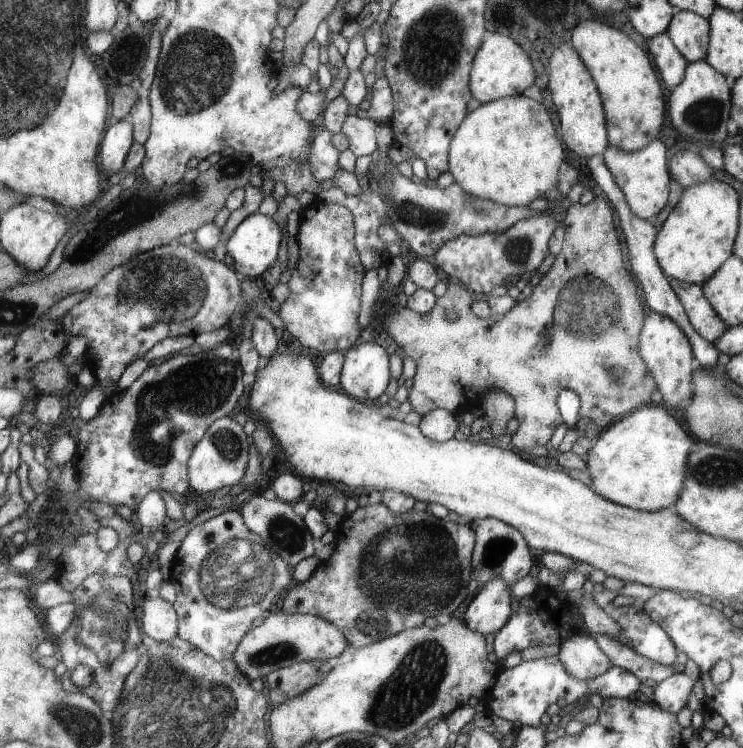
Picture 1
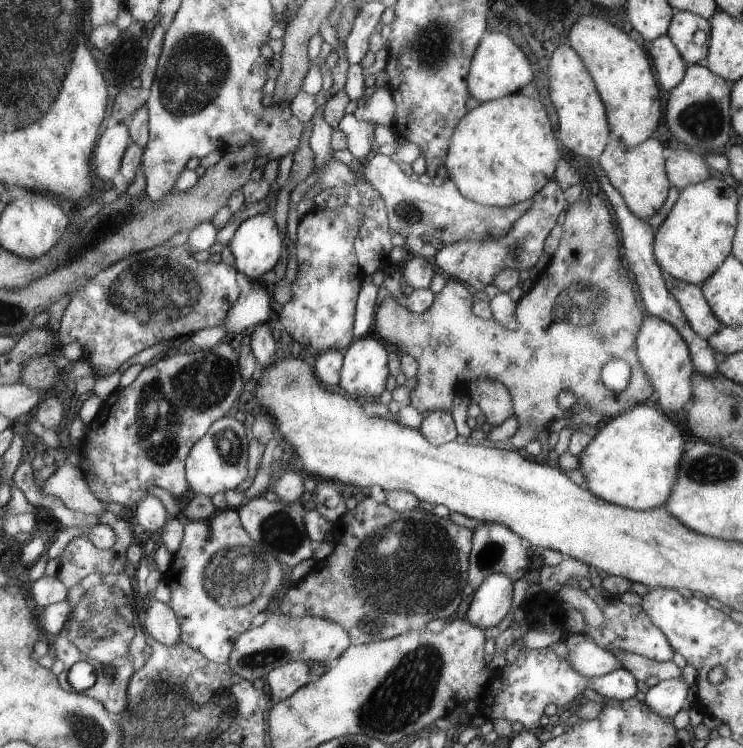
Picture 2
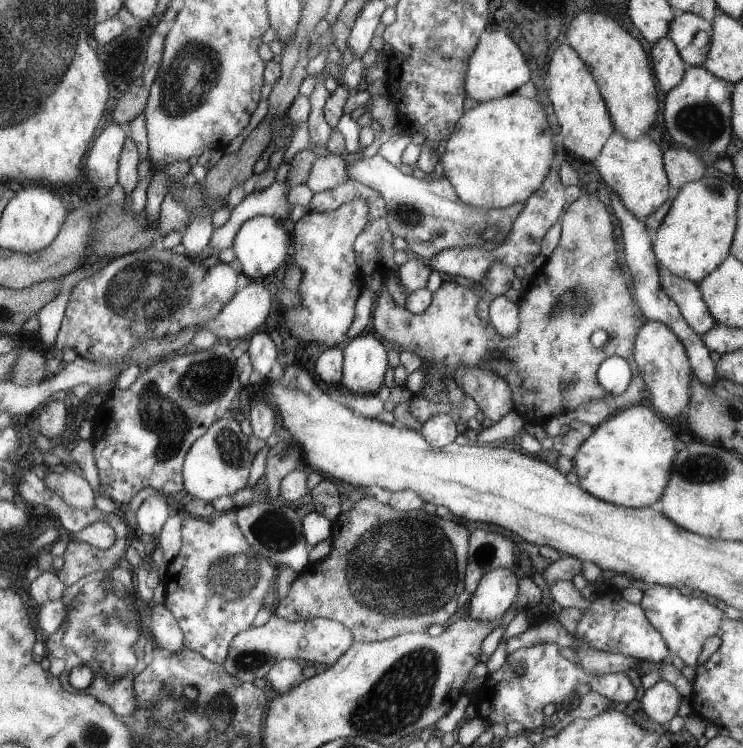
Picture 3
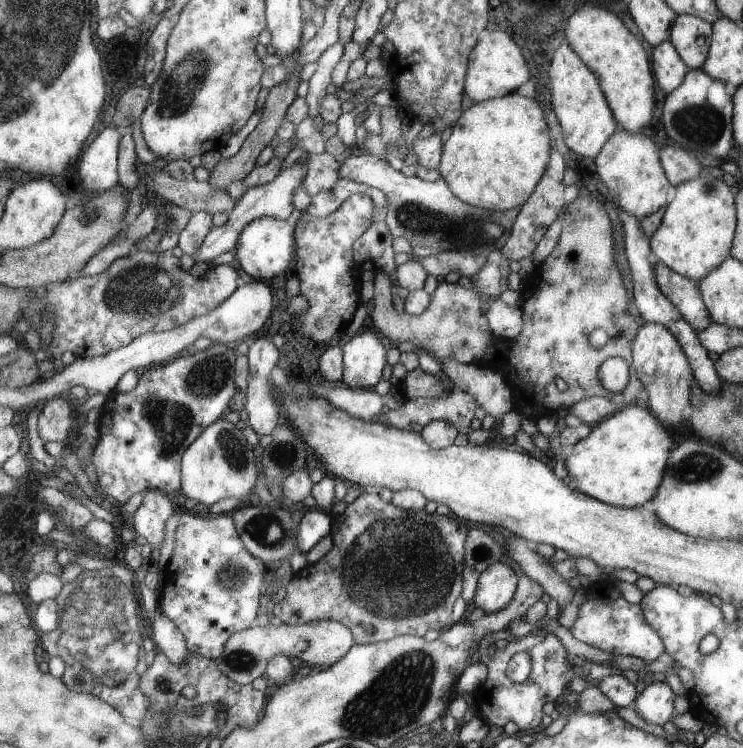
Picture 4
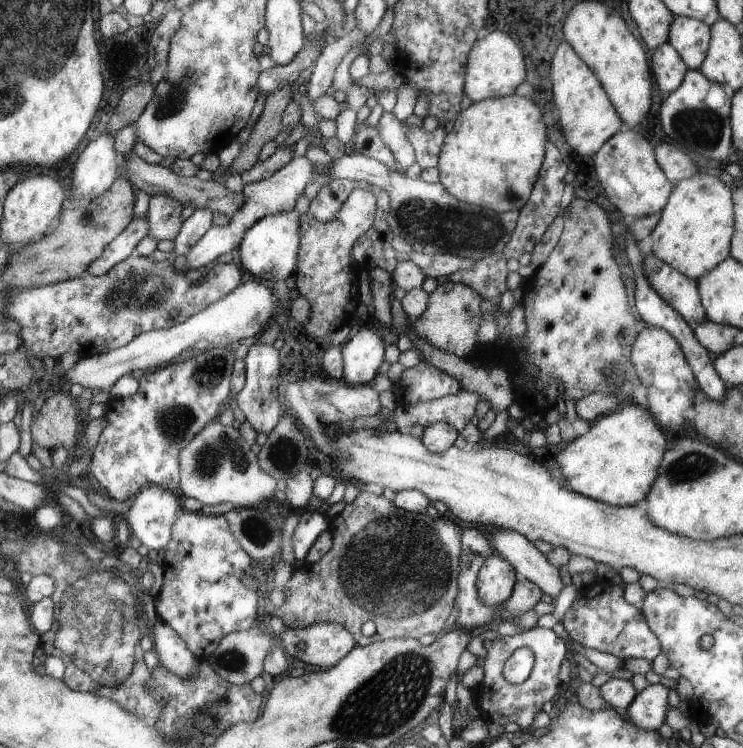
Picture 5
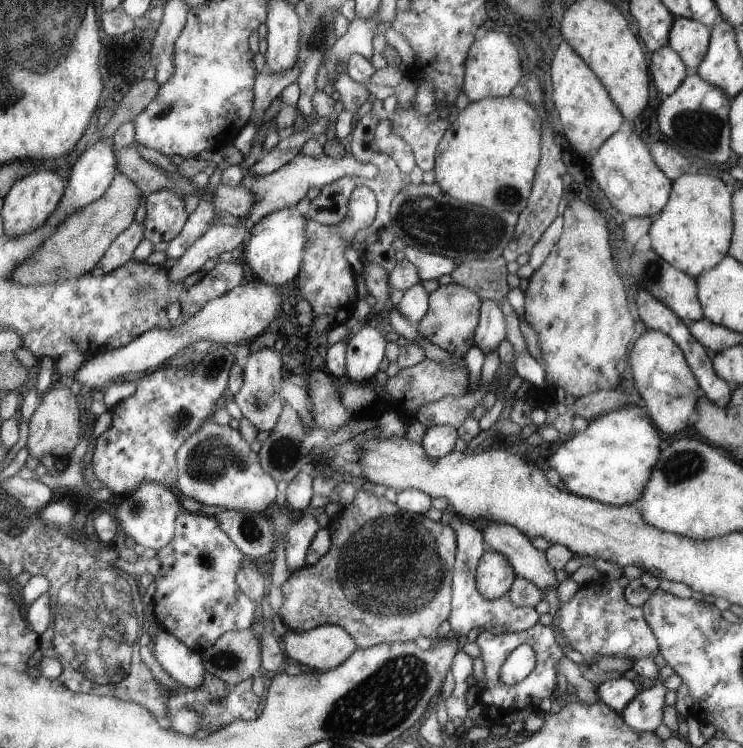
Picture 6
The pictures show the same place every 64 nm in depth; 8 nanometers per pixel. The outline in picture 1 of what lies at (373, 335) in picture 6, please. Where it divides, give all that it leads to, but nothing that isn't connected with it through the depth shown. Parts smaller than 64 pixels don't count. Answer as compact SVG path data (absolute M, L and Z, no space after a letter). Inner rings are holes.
M364 339L344 353L337 388L354 399L375 403L389 382L387 352L375 341Z

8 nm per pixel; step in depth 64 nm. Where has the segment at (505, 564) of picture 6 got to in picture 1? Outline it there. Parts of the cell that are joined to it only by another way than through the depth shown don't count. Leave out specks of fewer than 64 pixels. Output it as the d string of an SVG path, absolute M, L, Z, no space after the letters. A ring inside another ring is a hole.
M501 577L484 583L463 614L462 620L467 628L483 636L499 631L511 614L509 592L509 584Z

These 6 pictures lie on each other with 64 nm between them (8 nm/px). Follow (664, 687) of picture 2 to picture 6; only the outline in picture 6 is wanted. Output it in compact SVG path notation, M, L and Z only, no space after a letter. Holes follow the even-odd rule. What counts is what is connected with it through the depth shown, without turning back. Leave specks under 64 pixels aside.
M658 680L655 686L639 692L621 710L621 720L633 732L654 732L662 724L664 696L666 689Z

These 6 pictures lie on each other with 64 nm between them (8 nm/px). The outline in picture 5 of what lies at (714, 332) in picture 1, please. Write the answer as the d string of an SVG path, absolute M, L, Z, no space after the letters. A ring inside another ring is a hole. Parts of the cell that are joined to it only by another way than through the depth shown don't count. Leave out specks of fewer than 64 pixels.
M652 253L645 255L641 272L657 296L667 302L691 329L707 319L695 279L677 272Z

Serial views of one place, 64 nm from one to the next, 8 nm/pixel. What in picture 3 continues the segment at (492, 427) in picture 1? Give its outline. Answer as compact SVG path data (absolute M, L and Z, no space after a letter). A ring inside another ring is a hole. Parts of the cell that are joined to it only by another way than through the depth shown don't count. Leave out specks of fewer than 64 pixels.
M457 367L452 378L471 397L478 410L496 423L513 409L512 389L500 376L485 369Z

